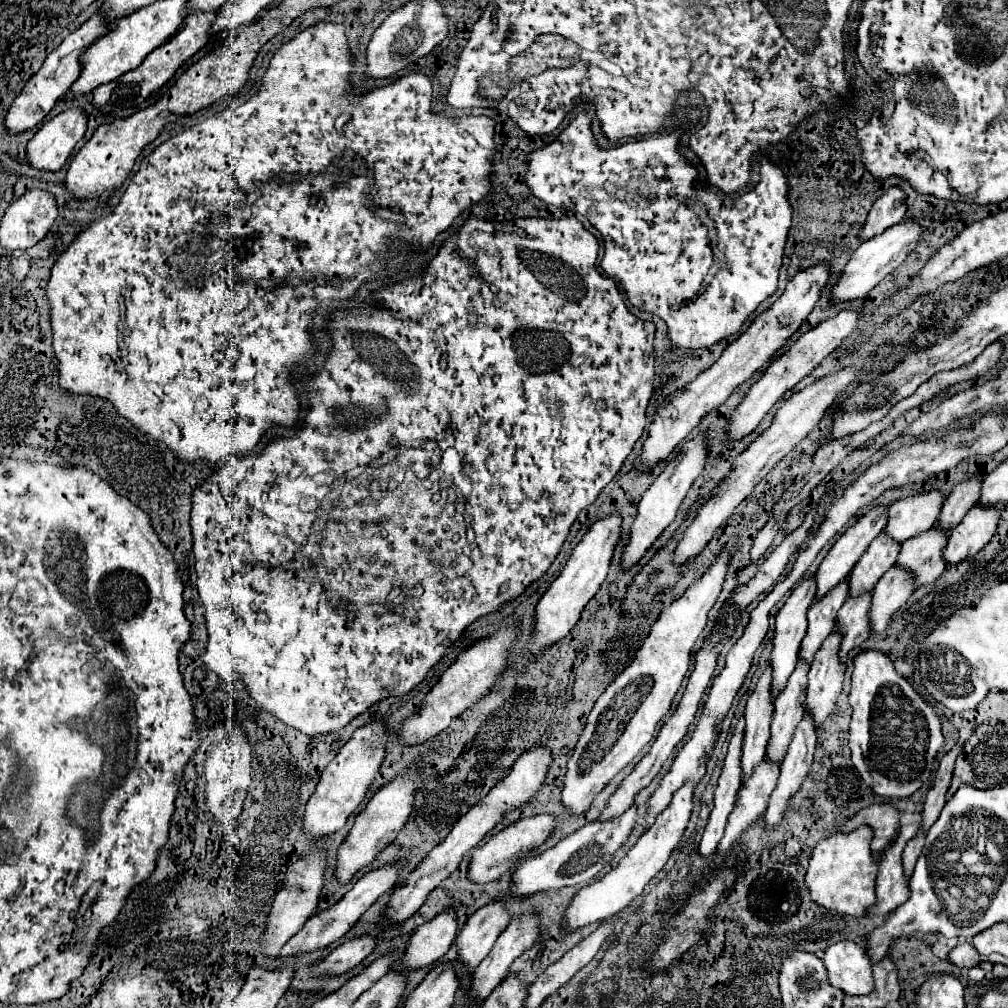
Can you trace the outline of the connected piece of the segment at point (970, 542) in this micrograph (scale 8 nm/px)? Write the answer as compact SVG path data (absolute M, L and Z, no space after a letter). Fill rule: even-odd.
M973 506L959 526L951 530L951 536L947 540L947 546L943 548L943 560L945 566L957 566L959 562L967 560L969 556L975 556L995 534L999 522L999 510L997 508L981 508Z

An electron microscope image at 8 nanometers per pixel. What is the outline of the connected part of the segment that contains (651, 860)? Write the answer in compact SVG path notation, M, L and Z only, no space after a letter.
M687 780L671 798L669 806L655 818L655 824L639 838L639 842L627 852L627 856L619 862L617 868L613 868L611 872L607 872L601 880L583 886L571 900L571 906L565 914L565 922L563 922L563 932L571 932L577 930L585 924L591 922L599 922L619 910L623 910L631 900L635 900L643 888L657 876L657 872L663 870L663 866L667 864L671 852L677 848L677 844L683 838L683 832L689 824L691 812L693 812L693 792L695 792L695 782Z

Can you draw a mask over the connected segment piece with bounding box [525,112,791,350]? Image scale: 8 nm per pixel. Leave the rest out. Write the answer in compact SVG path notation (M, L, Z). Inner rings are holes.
M581 112L551 144L529 154L525 180L531 192L547 204L577 210L601 232L605 244L603 272L619 280L635 308L653 312L667 322L673 344L697 350L735 334L747 316L777 290L783 246L791 226L783 172L761 158L761 180L753 190L743 196L719 196L693 188L699 172L677 154L679 132L655 134L613 150L599 150L589 126L591 118Z

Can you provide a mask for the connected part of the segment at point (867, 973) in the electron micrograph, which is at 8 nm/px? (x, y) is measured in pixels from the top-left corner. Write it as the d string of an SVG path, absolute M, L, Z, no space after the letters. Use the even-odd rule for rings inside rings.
M843 940L829 946L823 954L829 982L849 996L869 994L875 988L873 962L867 948Z

